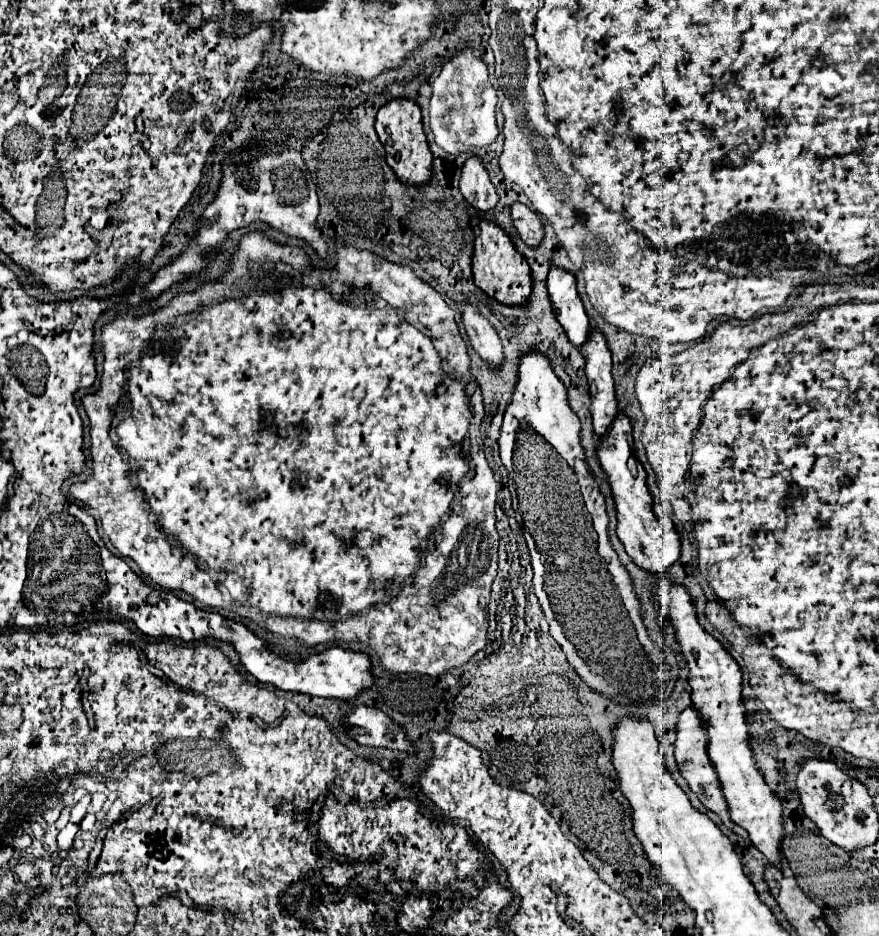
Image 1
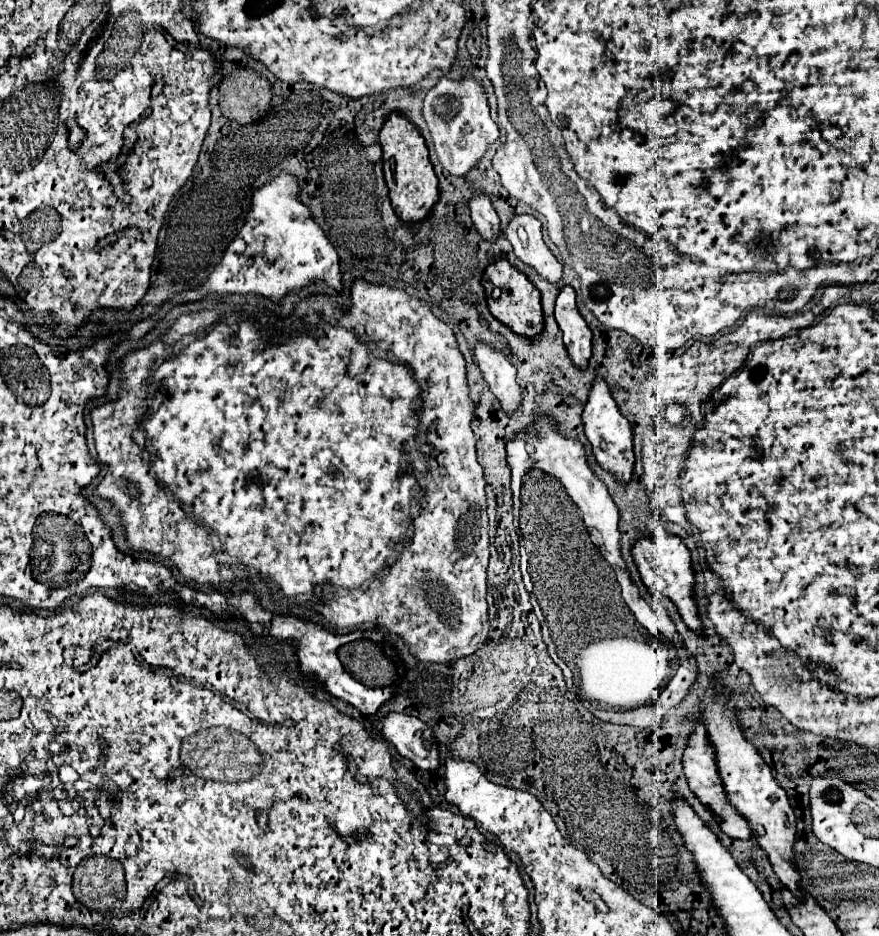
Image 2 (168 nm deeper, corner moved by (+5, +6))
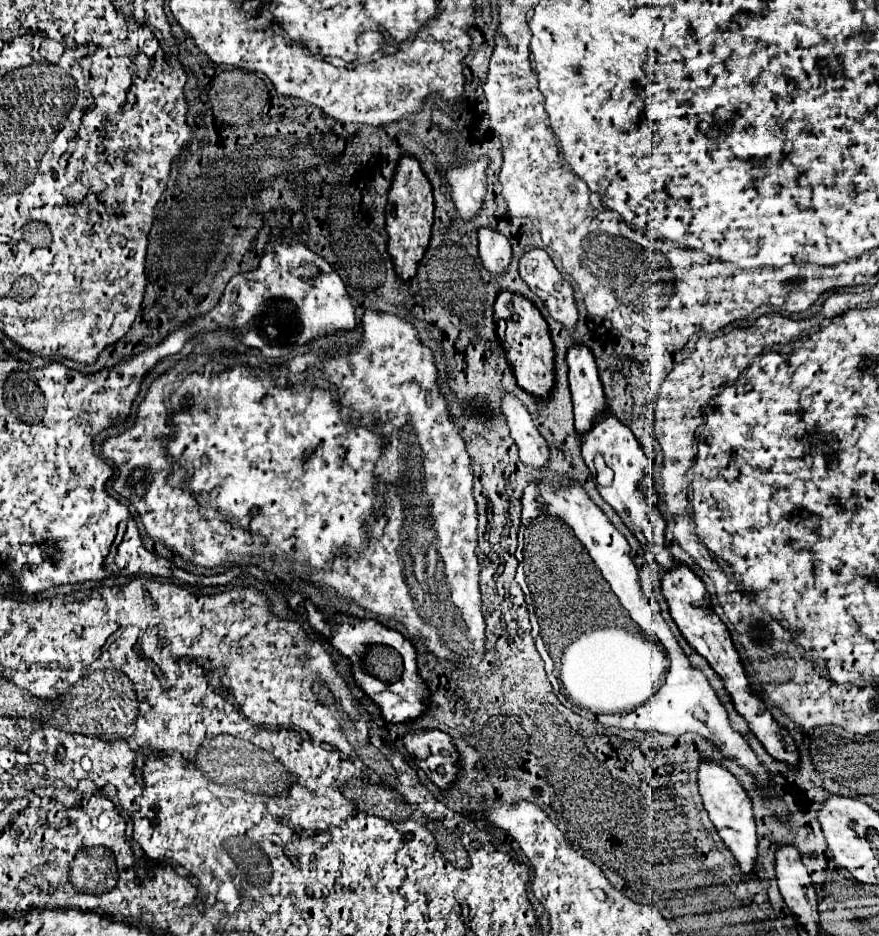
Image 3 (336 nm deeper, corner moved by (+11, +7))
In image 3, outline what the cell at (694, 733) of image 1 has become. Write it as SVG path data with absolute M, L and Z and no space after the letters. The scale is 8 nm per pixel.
M704 760L698 768L698 776L700 776L700 782L698 782L700 796L704 800L710 820L714 822L722 842L734 854L742 874L750 876L754 872L756 858L758 858L758 836L756 836L756 822L754 822L754 814L752 814L752 802L750 802L748 794L744 792L740 782L724 766L720 766L716 762Z

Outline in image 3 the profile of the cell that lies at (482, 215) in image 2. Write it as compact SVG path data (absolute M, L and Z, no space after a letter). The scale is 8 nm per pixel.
M480 228L478 242L480 242L480 258L484 268L492 274L504 274L512 260L512 248L508 238L498 234L496 230Z

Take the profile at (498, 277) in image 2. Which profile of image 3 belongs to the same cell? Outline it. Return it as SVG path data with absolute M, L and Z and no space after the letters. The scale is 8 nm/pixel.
M500 292L494 308L496 308L496 314L494 314L496 320L506 322L504 346L506 346L506 358L514 372L516 384L522 390L530 392L536 400L546 400L556 382L556 378L554 378L554 344L550 338L548 324L542 320L542 314L538 312L538 308L520 294Z

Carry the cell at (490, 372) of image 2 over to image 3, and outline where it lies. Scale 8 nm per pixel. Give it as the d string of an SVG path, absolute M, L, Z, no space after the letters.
M504 394L502 412L506 416L512 438L518 446L520 462L524 462L526 466L536 468L536 470L546 468L550 462L550 448L548 448L546 440L540 436L540 432L536 430L524 404L518 398L514 398L512 394Z

